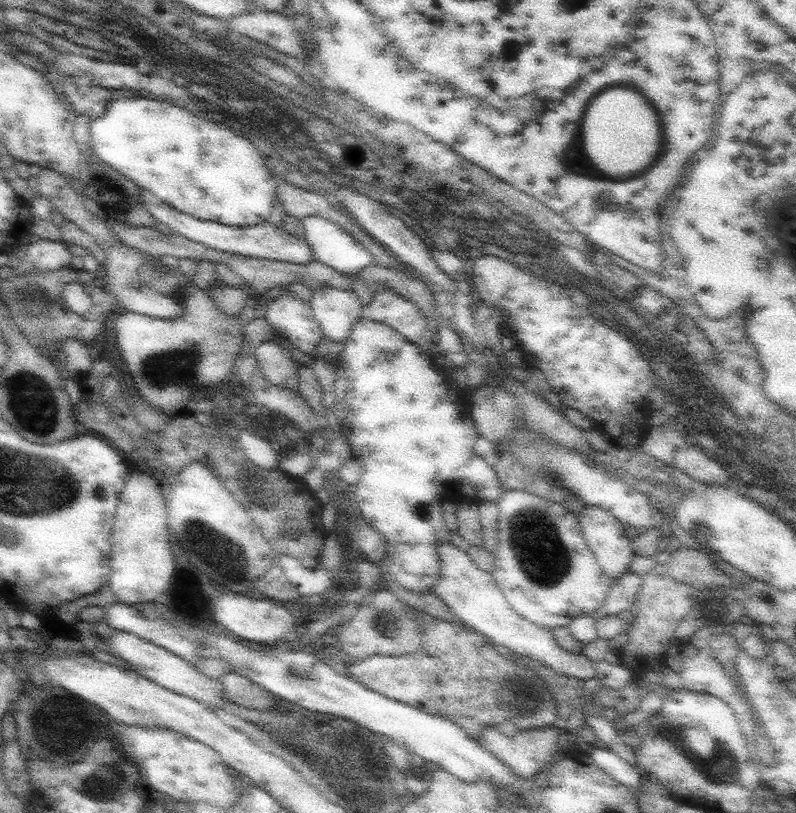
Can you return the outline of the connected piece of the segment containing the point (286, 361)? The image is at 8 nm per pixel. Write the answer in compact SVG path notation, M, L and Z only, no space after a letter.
M277 336L275 340L267 340L253 350L257 366L269 384L287 390L299 390L299 364L291 358L283 344L285 342L281 336Z

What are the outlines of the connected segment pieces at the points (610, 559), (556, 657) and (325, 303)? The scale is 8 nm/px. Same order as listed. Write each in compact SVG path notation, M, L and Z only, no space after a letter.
M585 506L579 512L579 524L587 546L599 562L599 568L611 578L619 580L629 572L635 556L633 540L623 534L625 524L605 508Z
M443 542L437 546L437 554L441 566L433 594L437 594L449 606L449 610L463 622L463 626L471 626L481 636L487 636L487 640L491 640L493 644L503 644L521 656L531 656L573 680L585 682L595 676L595 664L589 662L583 654L569 654L559 648L553 640L551 628L541 628L519 616L505 600L503 592L497 588L493 574L479 570L465 552L465 546L461 546L459 542Z
M321 286L313 292L311 310L321 334L333 342L345 342L361 314L367 314L363 302L353 290L339 290L333 286Z

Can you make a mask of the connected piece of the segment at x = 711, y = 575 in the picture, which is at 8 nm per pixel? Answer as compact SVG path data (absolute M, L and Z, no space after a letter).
M677 550L671 560L665 560L665 566L675 582L697 586L699 590L729 584L729 576L717 570L703 550Z

